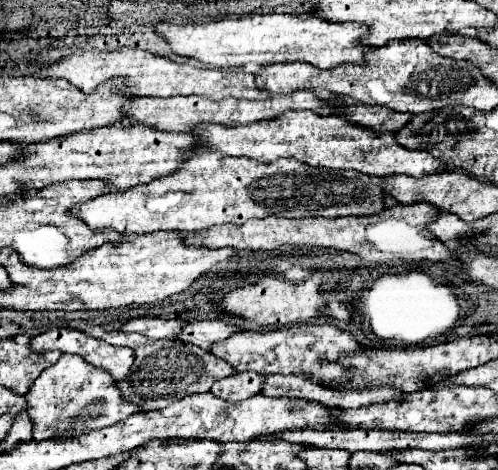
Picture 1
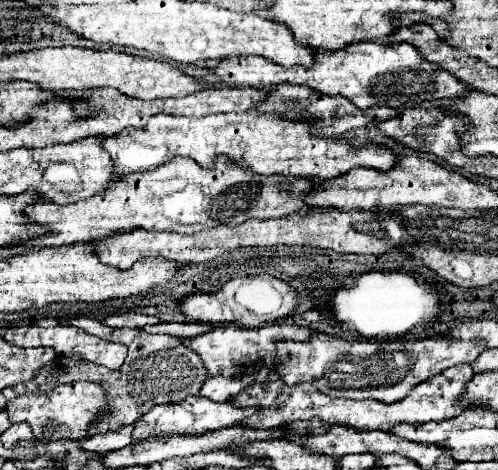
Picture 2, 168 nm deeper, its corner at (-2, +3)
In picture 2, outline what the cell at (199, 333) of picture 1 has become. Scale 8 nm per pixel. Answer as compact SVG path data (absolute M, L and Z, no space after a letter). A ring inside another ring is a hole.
M156 323L144 331L146 333L166 333L166 335L172 335L178 339L188 339L188 337L196 337L196 335L210 331L210 325L204 325L204 323Z

